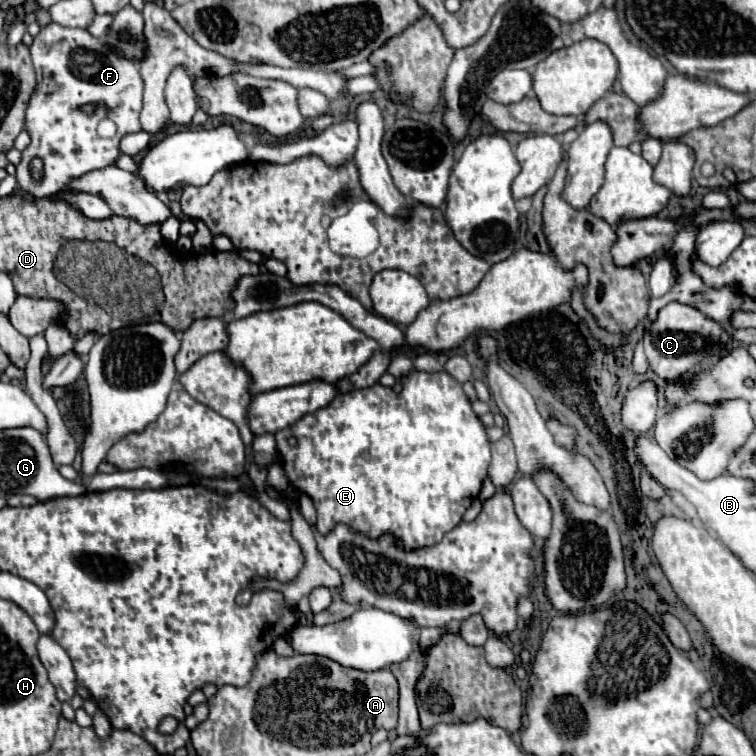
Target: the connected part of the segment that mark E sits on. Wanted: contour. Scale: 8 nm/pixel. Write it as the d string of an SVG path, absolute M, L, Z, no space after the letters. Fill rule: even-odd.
M411 370L407 376L403 376L401 384L403 384L403 390L399 396L391 388L381 386L379 382L373 384L371 388L353 390L347 394L337 394L329 406L325 406L313 414L303 416L293 426L279 430L275 434L277 450L283 458L283 468L287 472L287 478L289 478L291 486L295 486L299 492L307 494L313 500L315 510L317 510L317 530L321 534L327 534L335 524L343 522L343 524L349 524L353 530L367 532L369 536L379 536L383 532L391 532L401 540L403 548L433 546L433 544L439 544L441 538L463 520L465 510L479 496L481 482L487 476L487 466L491 462L491 442L489 442L489 436L485 432L485 426L481 424L481 420L473 412L471 402L463 392L463 386L457 380L453 380L453 376L449 376L447 372L419 372L419 370ZM291 436L295 436L295 446L289 442Z

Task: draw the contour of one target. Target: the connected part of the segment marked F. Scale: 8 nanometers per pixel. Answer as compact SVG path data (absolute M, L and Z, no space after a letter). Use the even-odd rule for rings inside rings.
M51 22L33 38L29 50L37 72L37 88L29 100L25 120L25 130L31 136L31 144L21 152L15 178L19 186L31 192L35 198L51 198L57 192L71 190L69 178L85 176L85 172L95 172L117 162L121 156L121 138L141 132L139 112L143 108L145 84L135 60L117 56L117 52L113 52L105 40L91 36L83 28L65 28ZM87 104L95 106L91 114L83 110ZM103 114L117 124L117 134L109 140L97 136L97 124ZM35 156L43 158L45 164L41 182L35 182L27 168Z

